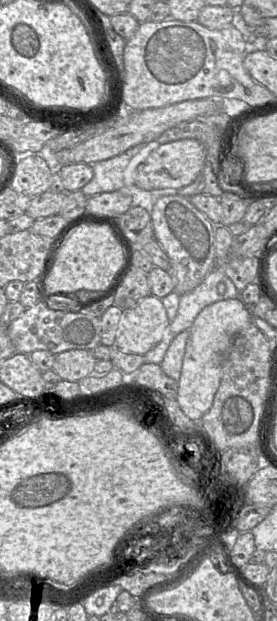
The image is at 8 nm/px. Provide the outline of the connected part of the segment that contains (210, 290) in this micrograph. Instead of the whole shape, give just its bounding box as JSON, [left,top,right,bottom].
[144,268,248,364]

